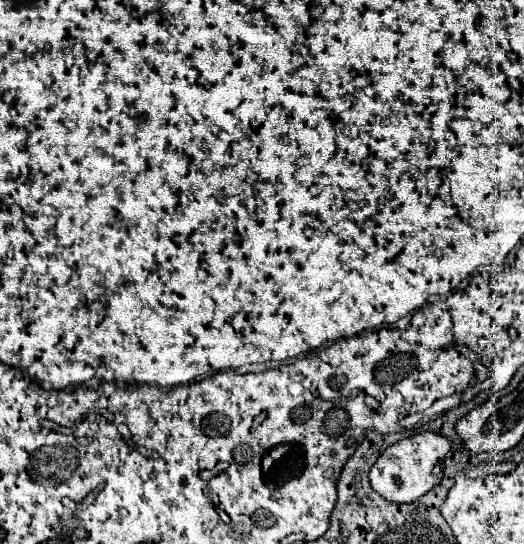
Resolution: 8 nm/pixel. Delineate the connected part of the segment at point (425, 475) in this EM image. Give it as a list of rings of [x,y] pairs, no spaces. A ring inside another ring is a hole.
[[[423,431],[413,437],[401,439],[395,445],[387,447],[379,455],[375,465],[371,467],[371,473],[369,473],[371,487],[385,501],[391,501],[395,505],[409,503],[409,501],[413,503],[439,483],[441,471],[443,471],[443,459],[451,451],[451,447],[453,447],[451,439],[447,439],[443,433],[435,433],[435,431]]]

